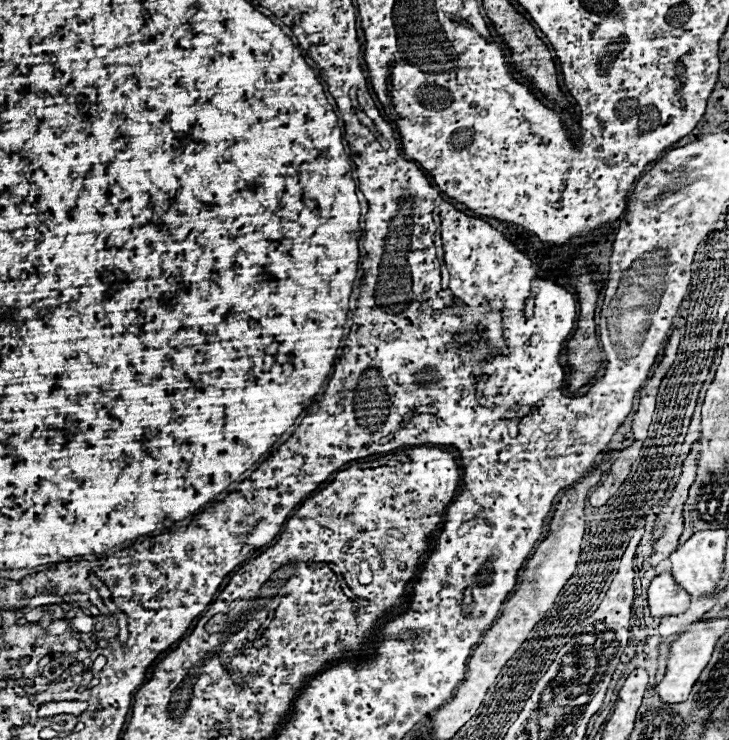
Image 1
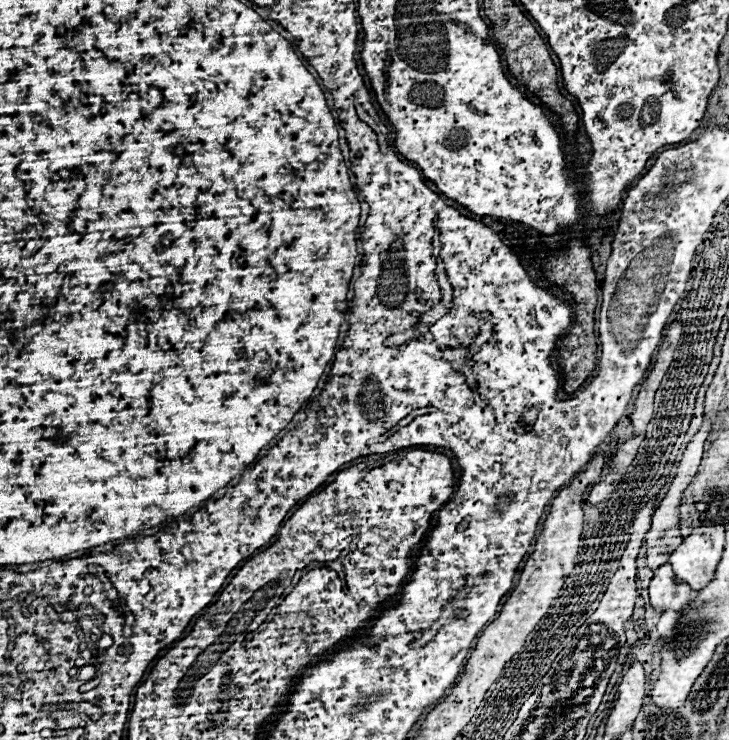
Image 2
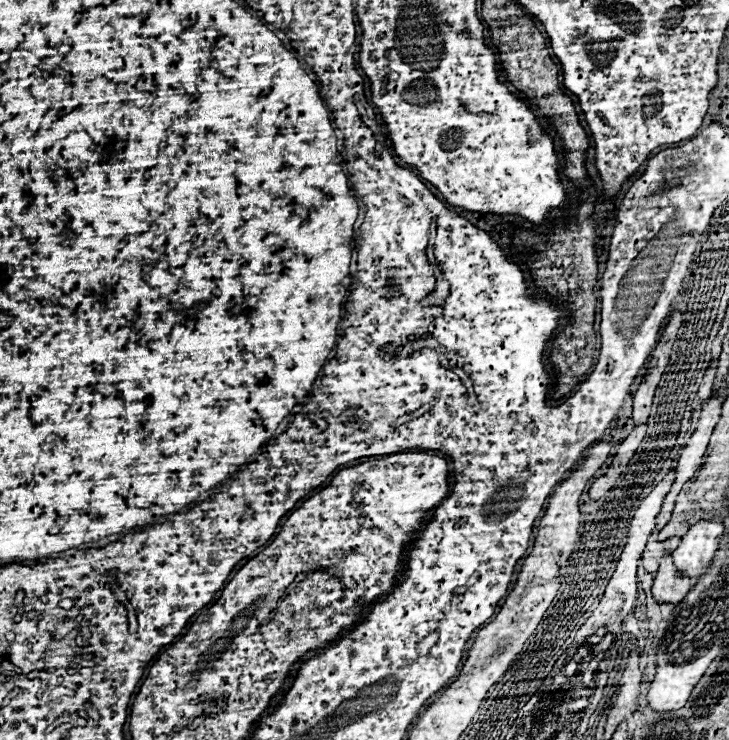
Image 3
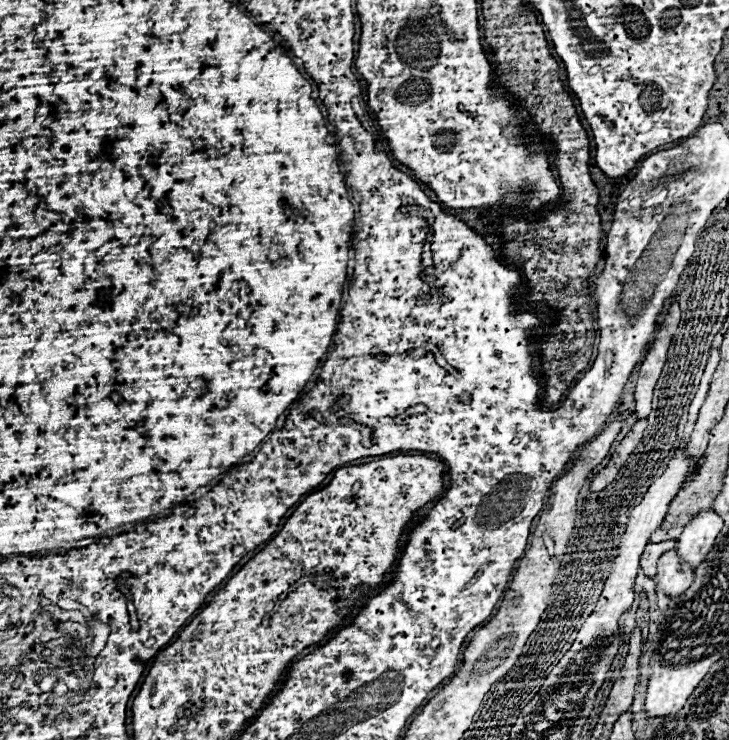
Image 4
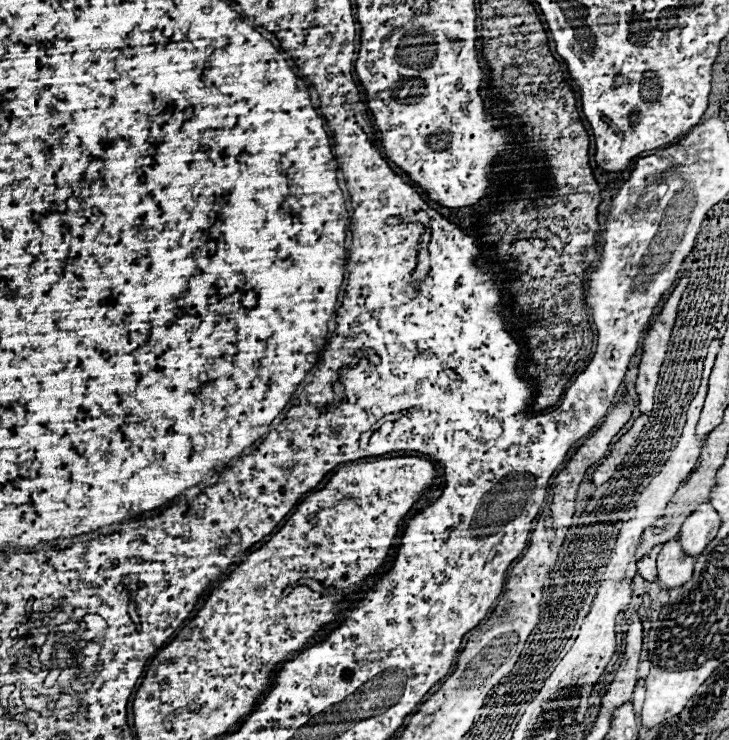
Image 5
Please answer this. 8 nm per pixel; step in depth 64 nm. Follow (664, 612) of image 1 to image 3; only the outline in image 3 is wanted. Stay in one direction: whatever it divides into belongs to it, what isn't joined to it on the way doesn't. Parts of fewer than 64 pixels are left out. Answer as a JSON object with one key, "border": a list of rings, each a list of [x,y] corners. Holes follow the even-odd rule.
{"border":[[[664,556],[660,560],[660,568],[656,572],[654,584],[652,584],[652,594],[658,602],[668,602],[668,604],[678,604],[688,590],[692,588],[692,580],[688,576],[682,576],[678,568],[674,568],[672,556]]]}

